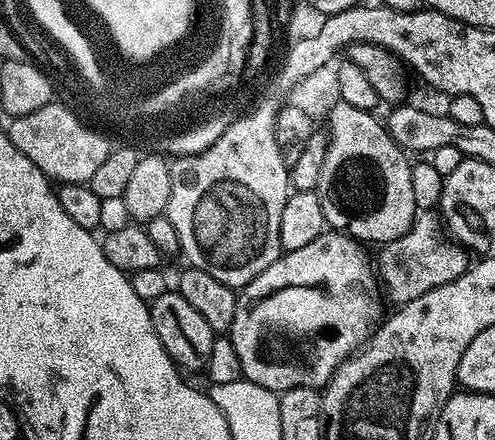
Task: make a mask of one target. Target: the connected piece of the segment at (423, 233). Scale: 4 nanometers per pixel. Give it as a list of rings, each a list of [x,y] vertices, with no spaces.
[[[421,209],[415,215],[413,226],[408,232],[400,239],[383,245],[379,251],[378,268],[381,277],[383,274],[387,279],[388,290],[396,303],[408,303],[438,286],[450,283],[469,268],[467,249],[460,244],[449,246],[446,236],[448,234],[443,219],[435,211]]]

